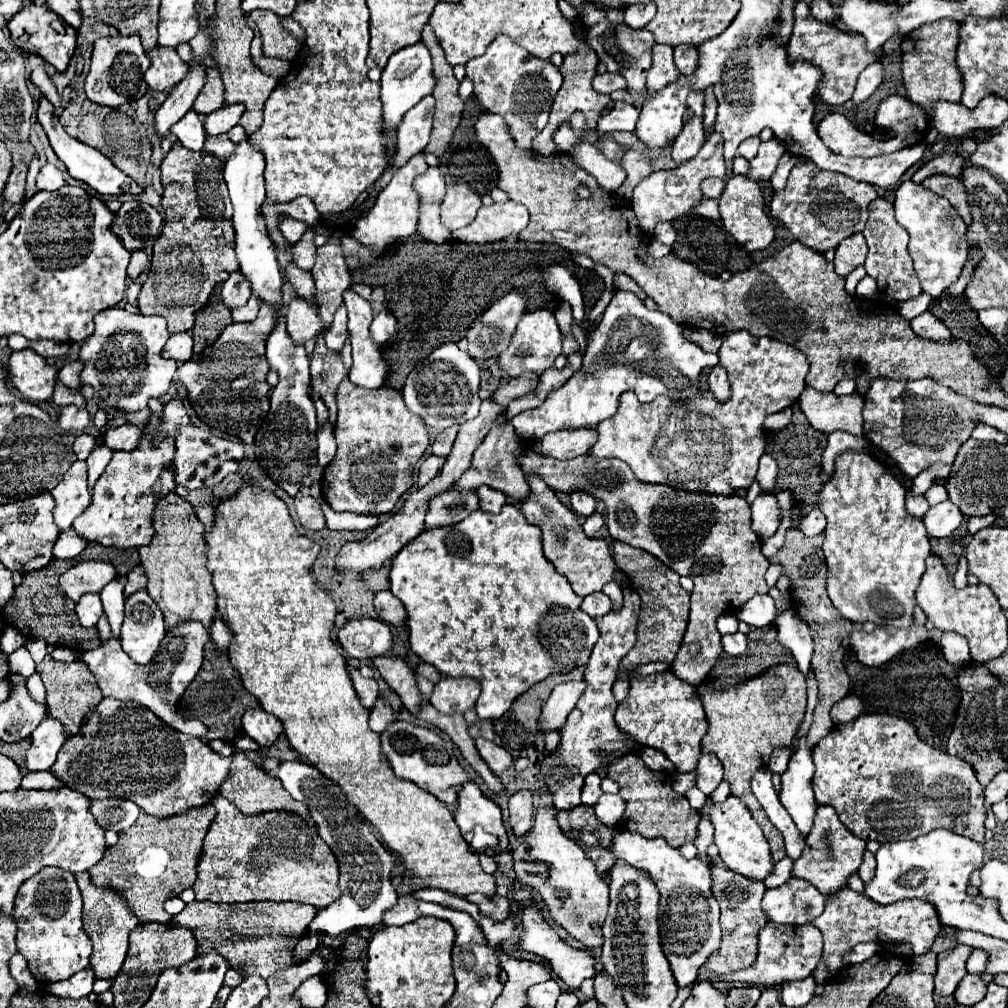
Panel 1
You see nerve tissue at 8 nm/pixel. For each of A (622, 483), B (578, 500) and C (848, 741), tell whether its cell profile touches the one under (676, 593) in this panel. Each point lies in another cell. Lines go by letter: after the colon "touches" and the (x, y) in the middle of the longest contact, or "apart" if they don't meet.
A: touches (650, 554)
B: apart
C: apart

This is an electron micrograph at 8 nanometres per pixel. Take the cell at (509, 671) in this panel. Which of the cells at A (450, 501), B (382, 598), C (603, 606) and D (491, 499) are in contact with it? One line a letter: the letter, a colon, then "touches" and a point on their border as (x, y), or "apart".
A: touches (451, 524)
B: touches (402, 604)
C: touches (584, 611)
D: touches (492, 512)

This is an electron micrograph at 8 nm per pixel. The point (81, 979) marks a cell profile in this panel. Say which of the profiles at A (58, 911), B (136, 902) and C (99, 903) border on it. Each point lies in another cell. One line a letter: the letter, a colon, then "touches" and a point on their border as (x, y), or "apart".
A: touches (68, 977)
B: apart
C: touches (93, 971)

